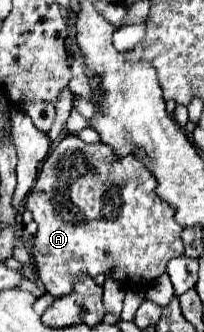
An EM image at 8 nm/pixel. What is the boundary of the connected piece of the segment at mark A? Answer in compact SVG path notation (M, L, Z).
M65 137L47 155L35 185L25 197L33 221L39 225L33 243L33 255L39 265L39 279L47 293L63 297L73 291L73 283L79 275L105 275L113 281L151 283L165 273L165 265L173 257L183 255L181 231L183 227L173 219L175 211L155 193L153 175L133 155L117 159L113 151L103 143L83 143L79 137Z

